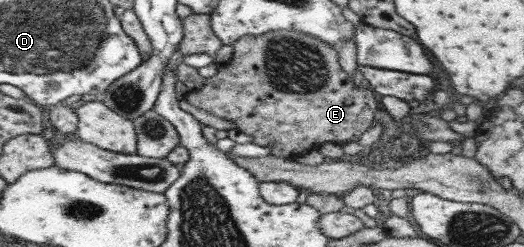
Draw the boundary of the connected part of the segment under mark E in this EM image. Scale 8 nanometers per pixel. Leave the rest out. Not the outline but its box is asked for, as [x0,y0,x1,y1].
[184,30,378,158]

